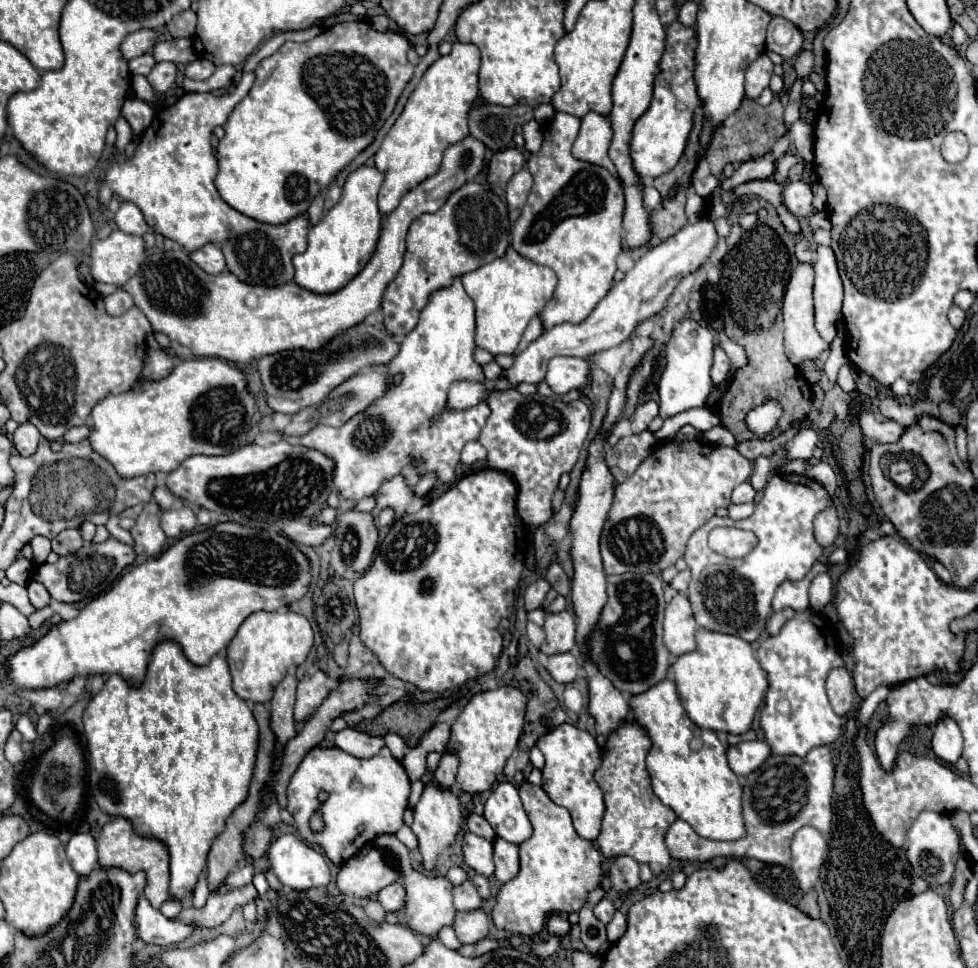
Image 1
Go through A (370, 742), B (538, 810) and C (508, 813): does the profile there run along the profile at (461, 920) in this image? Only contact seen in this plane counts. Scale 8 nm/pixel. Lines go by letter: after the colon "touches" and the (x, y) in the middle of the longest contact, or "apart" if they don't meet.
A: apart
B: touches (490, 919)
C: apart

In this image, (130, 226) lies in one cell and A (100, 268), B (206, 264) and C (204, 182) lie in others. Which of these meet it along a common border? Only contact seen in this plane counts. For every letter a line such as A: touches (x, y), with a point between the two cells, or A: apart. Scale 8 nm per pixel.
A: touches (130, 233)
B: apart
C: touches (140, 210)

